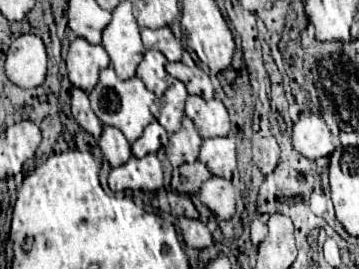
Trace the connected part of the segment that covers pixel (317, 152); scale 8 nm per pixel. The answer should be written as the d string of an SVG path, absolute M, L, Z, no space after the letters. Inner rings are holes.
M311 110L301 112L299 120L293 124L293 146L309 160L329 156L335 150L331 142L331 130L321 114L313 114Z

